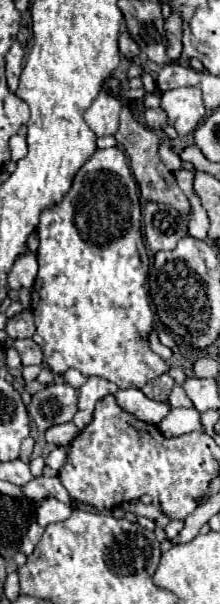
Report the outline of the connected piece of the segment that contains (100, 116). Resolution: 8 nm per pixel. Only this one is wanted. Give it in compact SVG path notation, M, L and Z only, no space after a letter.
M103 88L97 96L97 100L91 104L91 108L85 112L85 122L93 130L97 138L111 136L119 128L119 110L121 102Z

